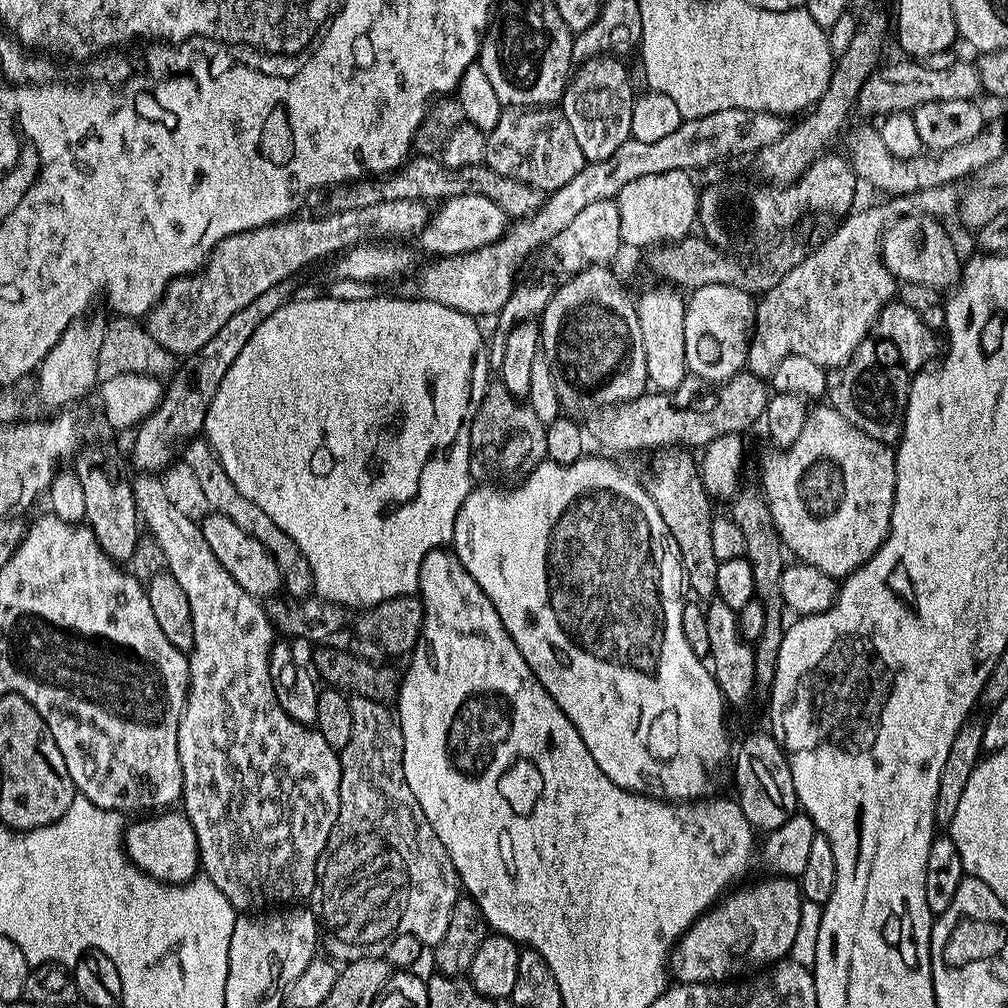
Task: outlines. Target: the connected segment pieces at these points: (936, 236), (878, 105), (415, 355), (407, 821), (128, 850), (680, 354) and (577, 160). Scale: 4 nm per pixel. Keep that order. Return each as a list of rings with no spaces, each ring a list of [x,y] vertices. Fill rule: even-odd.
[[[923,214],[901,216],[885,227],[880,237],[880,259],[886,270],[897,281],[918,283],[937,290],[948,290],[962,275],[962,259],[956,253],[956,244],[948,237],[939,219]]]
[[[904,58],[908,60],[900,60],[897,64],[885,63],[872,73],[872,77],[862,86],[862,90],[856,99],[856,108],[864,116],[876,116],[875,118],[883,118],[889,116],[891,112],[912,112],[918,106],[922,106],[926,102],[954,102],[955,100],[976,100],[981,95],[980,76],[976,72],[975,63],[957,59],[950,66],[942,66],[941,68],[931,68],[926,62],[915,64],[915,59]]]
[[[327,294],[321,296],[321,300],[300,300],[301,298],[289,300],[287,304],[283,304],[278,310],[274,310],[274,314],[270,318],[266,318],[266,322],[262,322],[262,326],[258,326],[258,330],[254,330],[254,334],[250,334],[246,346],[242,349],[242,354],[238,354],[238,358],[234,358],[234,366],[230,366],[230,370],[226,370],[226,378],[222,378],[222,386],[218,386],[218,394],[214,394],[214,402],[210,402],[210,410],[206,414],[203,435],[222,462],[230,482],[234,482],[234,486],[238,486],[238,490],[242,490],[242,494],[246,494],[246,498],[250,498],[250,502],[254,502],[254,506],[262,506],[262,510],[266,510],[266,514],[270,514],[270,518],[274,518],[274,522],[278,522],[278,526],[282,526],[282,530],[286,530],[286,534],[290,534],[290,538],[294,538],[294,542],[298,542],[302,554],[306,554],[306,558],[310,562],[312,572],[310,584],[311,587],[316,587],[313,588],[315,595],[335,604],[342,604],[349,610],[363,610],[371,608],[373,604],[383,600],[413,595],[420,586],[420,571],[426,554],[430,554],[435,548],[451,545],[456,515],[462,506],[462,502],[468,497],[470,480],[464,474],[454,477],[453,480],[444,480],[444,467],[452,468],[456,464],[455,458],[448,456],[448,451],[455,446],[456,439],[459,436],[461,439],[466,432],[466,421],[470,416],[468,403],[472,400],[472,371],[476,368],[476,359],[479,356],[481,359],[482,349],[486,344],[486,336],[480,333],[480,328],[476,325],[479,323],[473,317],[454,310],[450,306],[442,306],[438,302],[430,302],[419,298],[403,300],[400,296],[383,296],[383,294],[374,295],[368,300],[335,300],[335,298]]]
[[[353,695],[348,701],[350,706],[350,742],[339,749],[340,757],[340,809],[338,818],[334,822],[334,830],[328,839],[328,845],[324,847],[324,854],[318,869],[318,897],[320,896],[320,908],[318,916],[322,921],[322,944],[328,947],[327,955],[336,962],[349,960],[361,960],[367,956],[377,958],[387,953],[390,942],[398,938],[398,934],[414,934],[424,946],[435,946],[442,942],[446,934],[446,926],[450,926],[450,910],[454,910],[456,901],[461,899],[462,885],[460,876],[456,873],[454,862],[450,854],[446,854],[446,846],[438,842],[438,834],[434,834],[434,826],[422,814],[422,806],[418,806],[418,798],[410,790],[404,773],[404,739],[400,729],[399,719],[394,715],[391,707],[385,706],[379,700],[371,700],[365,696]]]
[[[164,810],[159,814],[140,818],[137,824],[129,823],[124,829],[124,851],[140,871],[157,882],[187,884],[200,868],[200,844],[194,826],[180,810]]]
[[[667,282],[648,288],[636,300],[638,326],[642,326],[642,347],[646,349],[646,374],[653,389],[672,392],[689,375],[686,360],[686,339],[683,324],[686,322],[685,297]]]
[[[541,106],[523,110],[505,107],[498,126],[486,133],[484,163],[497,174],[506,174],[506,178],[514,178],[547,194],[566,186],[574,174],[584,169],[586,161],[563,111],[556,106]]]

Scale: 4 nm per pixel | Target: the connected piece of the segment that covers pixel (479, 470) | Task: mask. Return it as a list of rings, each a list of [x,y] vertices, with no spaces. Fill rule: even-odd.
[[[494,382],[484,394],[480,406],[471,417],[468,431],[466,434],[466,441],[470,446],[470,454],[468,456],[467,475],[476,482],[485,481],[490,474],[496,472],[512,472],[518,469],[528,458],[529,454],[532,461],[538,462],[547,457],[546,455],[546,427],[547,425],[540,421],[538,416],[534,414],[531,407],[514,397],[506,390],[504,384]]]

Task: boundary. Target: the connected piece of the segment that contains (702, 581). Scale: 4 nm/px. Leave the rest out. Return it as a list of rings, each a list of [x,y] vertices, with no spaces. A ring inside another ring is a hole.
[[[664,450],[657,456],[660,457],[652,464],[652,477],[646,480],[648,493],[652,496],[654,506],[658,506],[658,514],[662,514],[662,522],[666,522],[666,530],[670,530],[670,534],[674,534],[674,542],[678,542],[678,554],[684,567],[687,587],[691,591],[693,588],[701,596],[697,597],[707,602],[716,596],[718,566],[721,561],[714,558],[710,539],[714,515],[713,497],[704,488],[695,455],[684,450]]]

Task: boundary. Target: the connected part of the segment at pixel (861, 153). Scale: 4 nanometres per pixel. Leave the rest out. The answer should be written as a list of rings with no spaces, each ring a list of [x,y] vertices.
[[[992,124],[983,130],[973,132],[967,138],[960,138],[957,144],[952,144],[949,148],[944,148],[941,152],[931,152],[925,150],[914,158],[894,158],[890,150],[886,150],[882,143],[879,131],[872,128],[856,128],[852,133],[849,131],[848,151],[846,157],[851,164],[856,177],[860,182],[869,184],[872,188],[877,188],[880,192],[885,192],[885,197],[912,196],[922,190],[931,188],[941,188],[947,184],[955,185],[956,180],[962,180],[966,176],[972,176],[975,172],[983,173],[992,165],[999,156],[1006,150],[1004,144],[1004,128],[1000,124]]]

